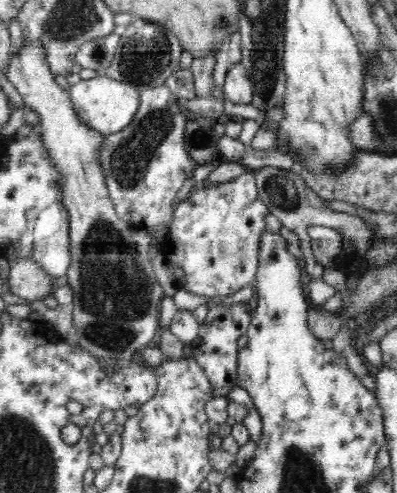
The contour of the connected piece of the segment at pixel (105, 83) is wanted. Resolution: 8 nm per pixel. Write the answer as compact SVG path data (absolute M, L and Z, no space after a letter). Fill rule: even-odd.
M105 74L88 80L82 79L71 85L69 93L72 106L81 122L103 135L120 132L132 123L141 101L140 91L133 84L114 80Z

